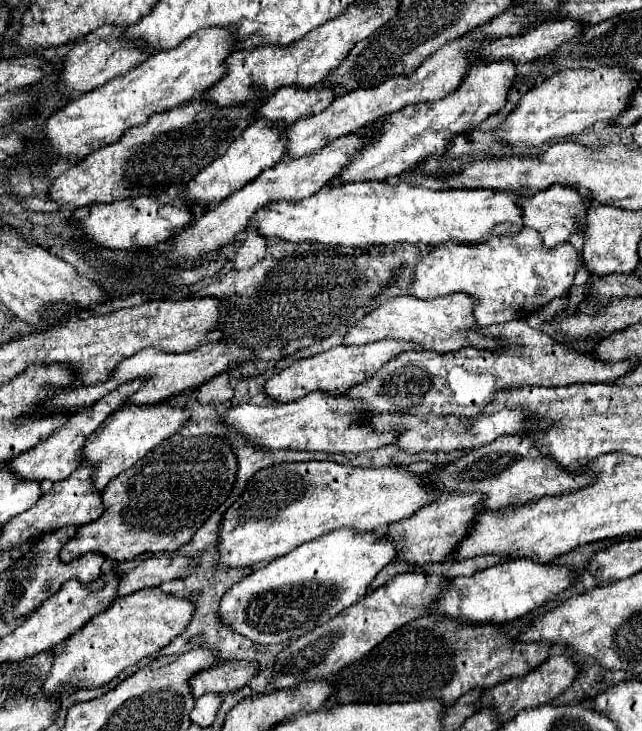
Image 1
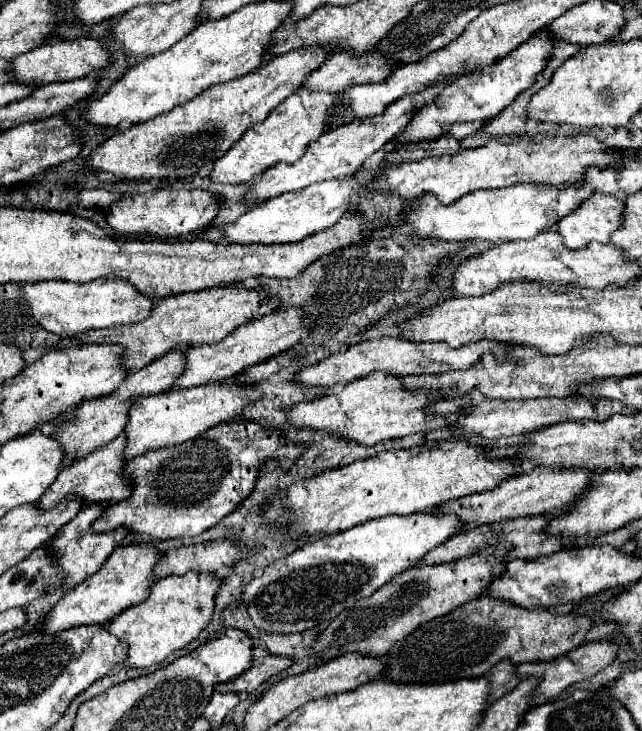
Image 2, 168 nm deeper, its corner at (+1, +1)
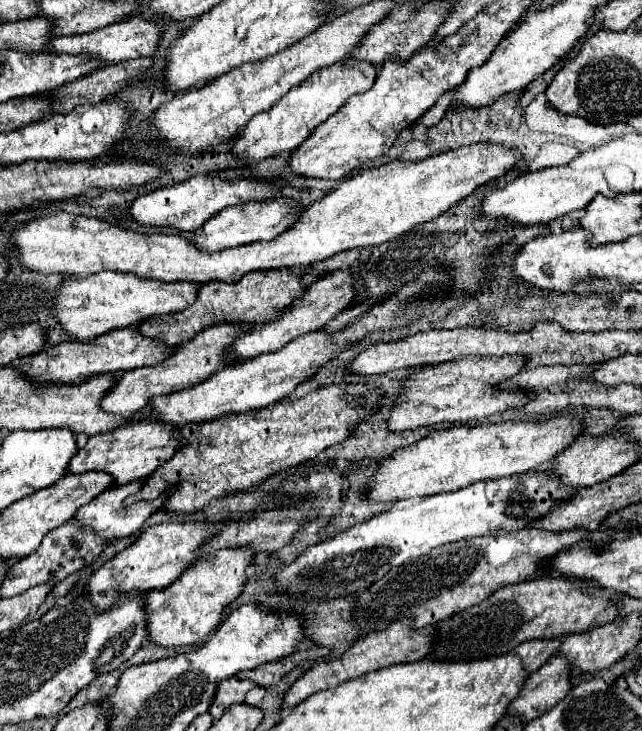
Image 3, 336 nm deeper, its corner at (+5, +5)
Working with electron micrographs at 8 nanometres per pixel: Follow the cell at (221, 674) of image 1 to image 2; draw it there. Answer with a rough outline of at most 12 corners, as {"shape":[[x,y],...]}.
{"shape":[[257,657],[239,677],[215,691],[253,693],[275,673],[287,669],[289,657]]}

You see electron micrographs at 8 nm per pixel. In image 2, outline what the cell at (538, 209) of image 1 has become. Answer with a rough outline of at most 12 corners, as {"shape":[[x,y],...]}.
{"shape":[[595,191],[557,231],[569,249],[607,243],[623,203]]}

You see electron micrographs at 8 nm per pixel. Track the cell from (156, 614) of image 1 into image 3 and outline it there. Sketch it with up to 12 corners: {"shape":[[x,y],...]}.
{"shape":[[251,547],[201,557],[147,593],[149,641],[207,637],[245,587]]}

